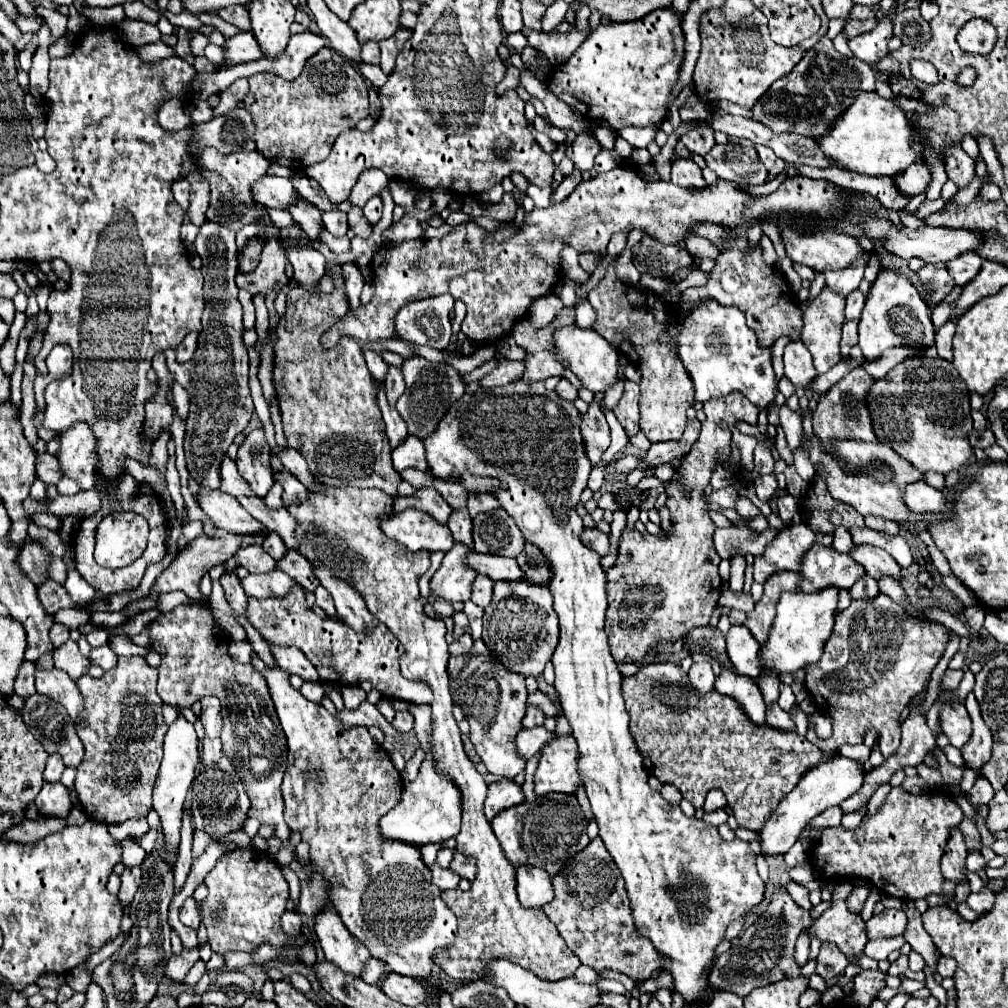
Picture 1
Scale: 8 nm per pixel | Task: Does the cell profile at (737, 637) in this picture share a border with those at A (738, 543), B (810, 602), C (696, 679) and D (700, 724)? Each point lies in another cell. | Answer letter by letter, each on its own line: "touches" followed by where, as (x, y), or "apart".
A: apart
B: touches (760, 659)
C: apart
D: apart

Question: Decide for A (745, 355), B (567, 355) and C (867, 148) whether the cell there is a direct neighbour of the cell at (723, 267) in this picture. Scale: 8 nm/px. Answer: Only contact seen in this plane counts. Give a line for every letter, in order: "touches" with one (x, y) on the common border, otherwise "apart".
A: touches (745, 320)
B: apart
C: apart

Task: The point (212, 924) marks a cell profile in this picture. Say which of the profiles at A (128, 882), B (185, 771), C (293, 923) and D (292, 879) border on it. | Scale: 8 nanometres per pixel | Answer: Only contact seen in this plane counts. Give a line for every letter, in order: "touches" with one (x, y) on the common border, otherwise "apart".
A: apart
B: apart
C: touches (283, 928)
D: touches (285, 880)

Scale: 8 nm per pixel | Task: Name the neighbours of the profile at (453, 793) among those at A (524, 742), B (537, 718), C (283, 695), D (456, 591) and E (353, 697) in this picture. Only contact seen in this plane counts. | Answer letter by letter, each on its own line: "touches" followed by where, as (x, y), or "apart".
A: apart
B: apart
C: touches (385, 814)
D: apart
E: apart

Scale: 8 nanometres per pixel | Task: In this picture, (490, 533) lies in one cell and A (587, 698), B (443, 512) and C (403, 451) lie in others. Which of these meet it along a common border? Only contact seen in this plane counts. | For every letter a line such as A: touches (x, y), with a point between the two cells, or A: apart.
A: touches (514, 522)
B: apart
C: apart

